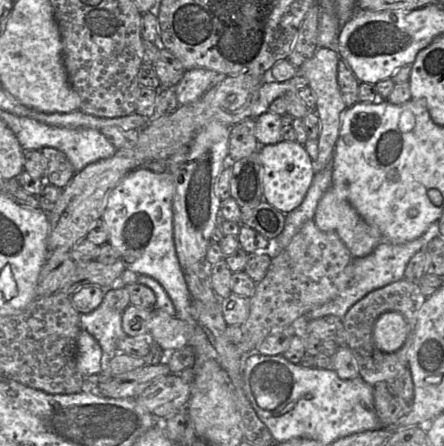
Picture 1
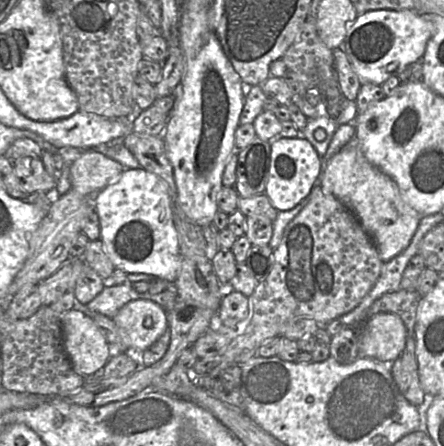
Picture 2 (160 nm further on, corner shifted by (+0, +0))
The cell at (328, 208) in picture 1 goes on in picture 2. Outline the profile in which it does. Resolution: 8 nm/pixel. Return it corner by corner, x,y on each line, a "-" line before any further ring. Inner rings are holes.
355,137
328,161
317,185
355,215
375,243
383,263
409,246
422,217
406,203
397,184
368,162

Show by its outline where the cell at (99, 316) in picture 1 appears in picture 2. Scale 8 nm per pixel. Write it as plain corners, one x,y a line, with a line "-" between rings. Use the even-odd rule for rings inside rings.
126,282
112,287
105,286
101,293
86,306
92,311
113,318
125,304
138,299
151,300
164,308
166,302
172,297
172,291
175,291
175,286
169,285
168,289
159,294
151,294
148,291
139,293
131,285
132,283

